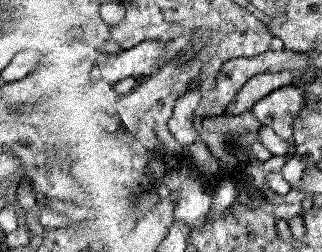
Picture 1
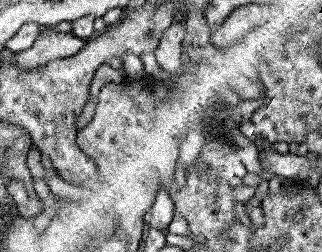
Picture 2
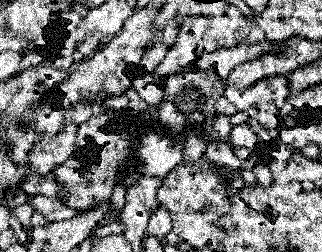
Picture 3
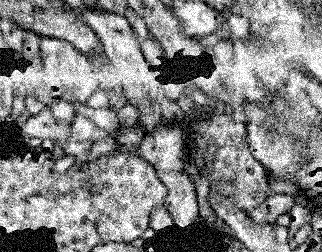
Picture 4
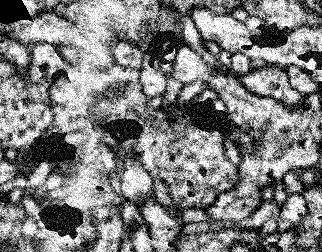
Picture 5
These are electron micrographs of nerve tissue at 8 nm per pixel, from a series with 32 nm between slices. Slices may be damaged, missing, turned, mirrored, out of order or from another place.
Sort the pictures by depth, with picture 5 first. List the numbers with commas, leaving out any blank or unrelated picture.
5, 2, 1, 3, 4

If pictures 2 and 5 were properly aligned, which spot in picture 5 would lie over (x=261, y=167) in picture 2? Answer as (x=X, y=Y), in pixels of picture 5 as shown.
(x=29, y=176)

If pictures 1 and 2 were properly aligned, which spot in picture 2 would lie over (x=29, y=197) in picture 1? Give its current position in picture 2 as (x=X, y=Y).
(x=39, y=167)

